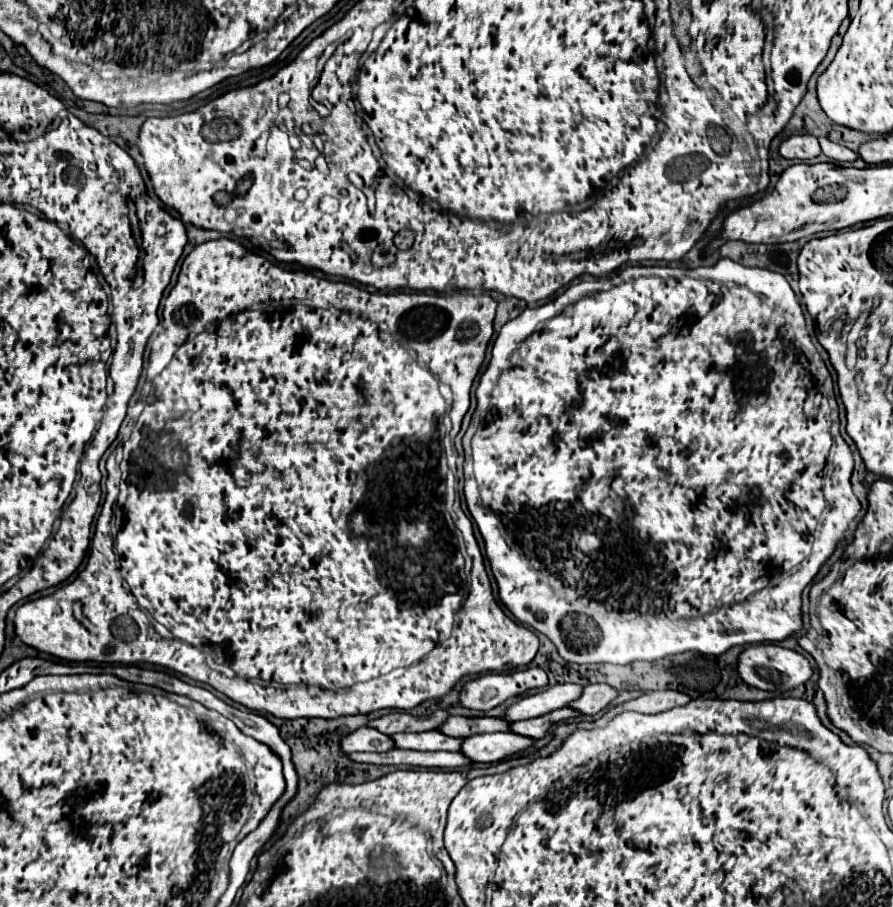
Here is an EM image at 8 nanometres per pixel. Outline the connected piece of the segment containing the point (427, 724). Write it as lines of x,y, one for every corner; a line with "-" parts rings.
434,711
432,715
426,717
414,717
408,713
388,713
380,719
374,719
368,723
370,727
380,729
386,735
394,735
400,731
430,731
430,729
440,729
442,723
450,717
448,711

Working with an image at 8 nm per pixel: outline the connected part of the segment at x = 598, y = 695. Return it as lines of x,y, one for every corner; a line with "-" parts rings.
596,683
596,685
586,685
584,693
578,701
574,701
574,709
582,711
584,715
598,715
602,709
610,705
618,697
618,689
606,685
606,683

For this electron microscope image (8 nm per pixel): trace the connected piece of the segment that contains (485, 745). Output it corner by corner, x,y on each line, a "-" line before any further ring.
486,733
464,739
462,753
474,763
498,763
534,747
534,739
518,733

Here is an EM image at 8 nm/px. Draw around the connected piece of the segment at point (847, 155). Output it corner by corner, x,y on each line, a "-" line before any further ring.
822,137
820,139
820,147
822,147
822,153
832,159
832,161
838,161
838,163
844,163
844,161
856,161
858,159
858,153
850,151
848,147
842,147
838,143
832,143
830,139

